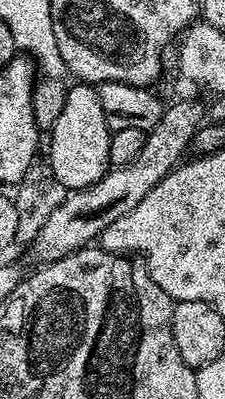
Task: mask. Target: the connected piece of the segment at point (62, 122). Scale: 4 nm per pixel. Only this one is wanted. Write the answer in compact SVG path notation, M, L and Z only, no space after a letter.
M77 83L67 95L63 111L54 127L48 130L49 137L49 169L48 172L67 191L91 187L103 175L109 172L109 135L110 127L103 115L103 107L99 107L99 99L94 86L88 83Z

